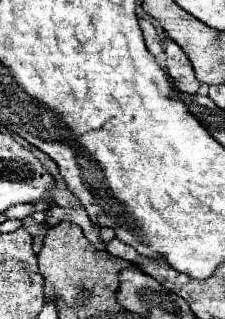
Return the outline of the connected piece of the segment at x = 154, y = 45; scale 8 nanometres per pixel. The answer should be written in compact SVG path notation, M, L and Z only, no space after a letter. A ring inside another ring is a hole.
M140 19L140 29L142 29L142 33L144 33L144 39L146 39L146 47L148 47L148 51L150 51L152 55L160 55L162 45L160 45L160 35L158 35L156 27L154 27L150 21Z

